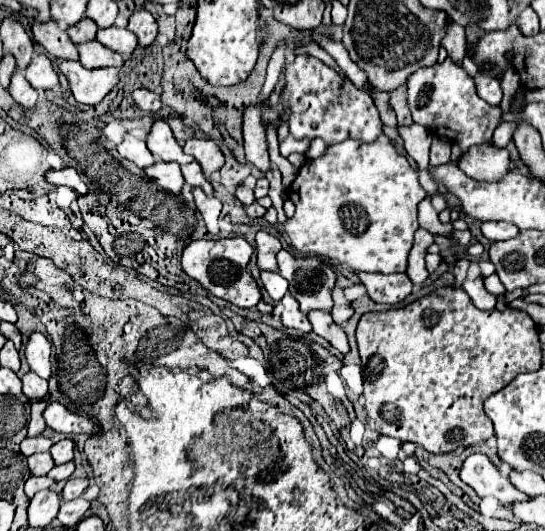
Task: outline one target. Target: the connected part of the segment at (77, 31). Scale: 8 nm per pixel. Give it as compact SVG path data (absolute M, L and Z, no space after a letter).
M82 19L80 25L68 29L68 35L72 37L74 43L86 43L86 41L94 41L96 39L96 31L98 31L98 27L94 25L92 19Z

